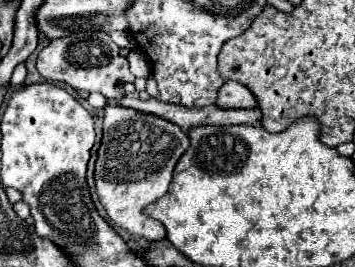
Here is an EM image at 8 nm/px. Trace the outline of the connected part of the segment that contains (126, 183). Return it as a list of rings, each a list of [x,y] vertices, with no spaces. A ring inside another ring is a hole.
[[[107,105],[103,119],[103,139],[95,163],[95,185],[99,201],[105,207],[109,219],[135,237],[145,237],[149,241],[167,239],[165,227],[159,221],[147,217],[143,209],[167,193],[173,169],[187,147],[189,137],[171,121],[139,113],[135,109]]]

